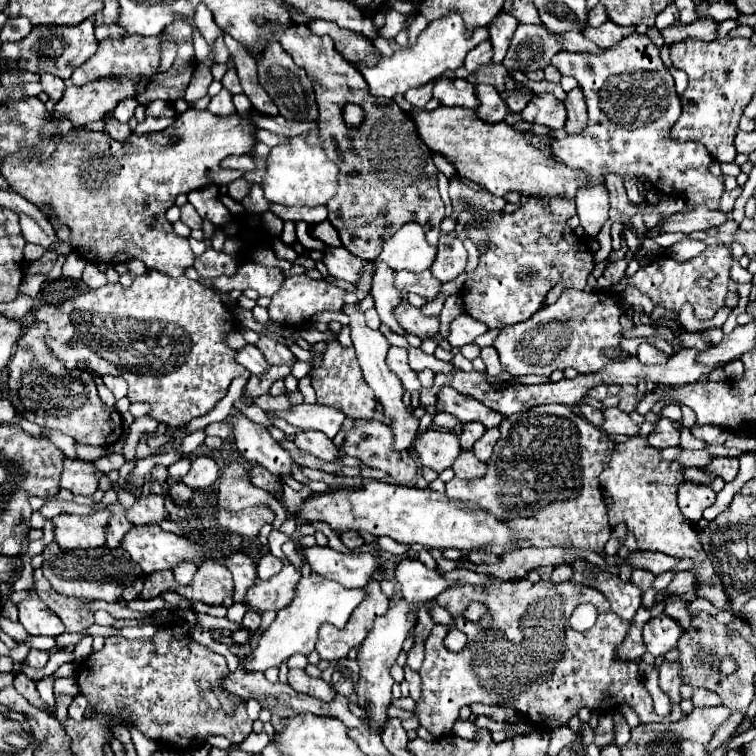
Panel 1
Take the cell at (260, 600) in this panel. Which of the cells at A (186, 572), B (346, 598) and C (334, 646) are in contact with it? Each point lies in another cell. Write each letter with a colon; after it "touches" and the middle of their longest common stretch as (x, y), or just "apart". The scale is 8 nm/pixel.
A: apart
B: touches (294, 596)
C: apart

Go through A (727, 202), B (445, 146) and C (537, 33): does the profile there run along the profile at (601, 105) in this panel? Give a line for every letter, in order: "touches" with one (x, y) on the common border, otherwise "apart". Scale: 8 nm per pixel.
A: touches (719, 199)
B: touches (573, 167)
C: touches (555, 54)

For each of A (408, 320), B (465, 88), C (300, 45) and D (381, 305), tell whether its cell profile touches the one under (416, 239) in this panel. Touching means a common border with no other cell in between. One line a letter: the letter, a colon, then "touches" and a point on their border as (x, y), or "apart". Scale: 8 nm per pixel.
A: apart
B: apart
C: touches (399, 228)
D: touches (386, 265)

